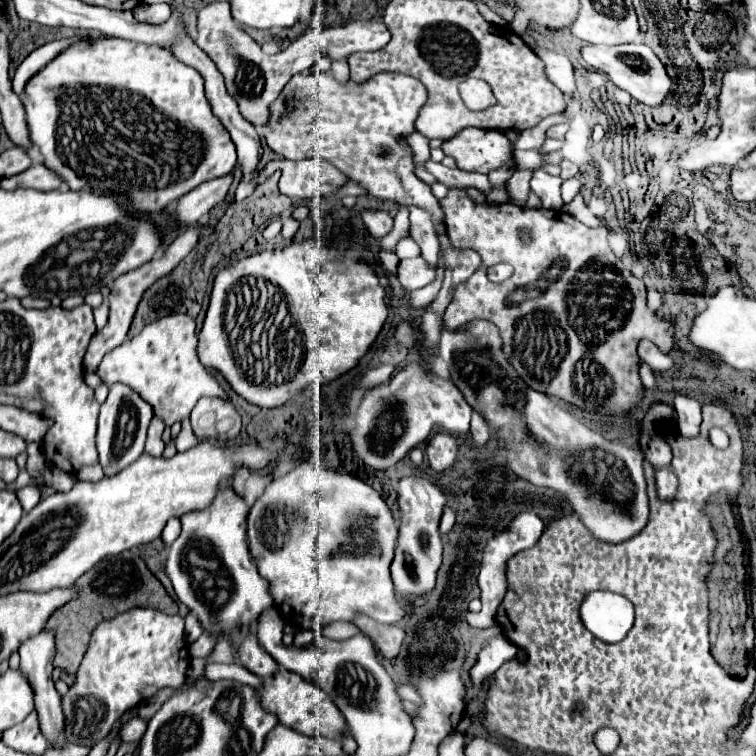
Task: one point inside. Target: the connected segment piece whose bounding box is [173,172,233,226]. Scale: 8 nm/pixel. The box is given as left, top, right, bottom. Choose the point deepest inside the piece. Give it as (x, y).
(194, 206)

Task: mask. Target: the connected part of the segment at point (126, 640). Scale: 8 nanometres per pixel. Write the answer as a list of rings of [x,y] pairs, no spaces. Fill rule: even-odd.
[[[133,608],[121,616],[115,616],[115,620],[103,622],[91,636],[91,648],[87,650],[87,656],[79,666],[75,684],[69,688],[67,696],[63,696],[63,712],[67,716],[67,742],[93,748],[109,736],[115,720],[125,710],[153,698],[161,688],[179,688],[185,682],[187,668],[189,650],[185,644],[181,616],[167,616],[155,608]]]

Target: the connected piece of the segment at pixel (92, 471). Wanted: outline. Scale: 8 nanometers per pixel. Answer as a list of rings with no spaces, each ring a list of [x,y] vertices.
[[[99,464],[87,466],[81,472],[77,472],[77,480],[87,480],[87,482],[99,482],[103,478],[103,470],[99,468]]]

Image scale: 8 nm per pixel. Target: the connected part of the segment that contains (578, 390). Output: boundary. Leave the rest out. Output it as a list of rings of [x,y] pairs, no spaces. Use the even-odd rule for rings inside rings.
[[[451,188],[449,194],[439,200],[439,204],[445,212],[445,226],[451,244],[455,244],[455,248],[473,248],[483,260],[481,270],[477,270],[465,284],[455,288],[453,300],[445,312],[445,326],[455,330],[473,318],[489,318],[501,332],[505,352],[513,368],[531,388],[571,402],[581,410],[601,414],[629,412],[643,396],[637,342],[641,338],[649,338],[661,348],[661,352],[669,352],[673,348],[675,324],[669,320],[659,320],[659,316],[647,308],[645,284],[635,278],[619,258],[615,258],[607,242],[607,230],[603,226],[591,230],[563,210],[531,210],[513,204],[487,202],[477,204],[463,188]],[[517,228],[527,228],[531,232],[529,246],[521,242]],[[497,262],[507,262],[515,268],[513,276],[503,284],[491,284],[485,276],[485,268]],[[553,264],[561,266],[561,274],[557,280],[549,282],[549,286],[537,298],[509,302],[511,292],[539,282]]]

